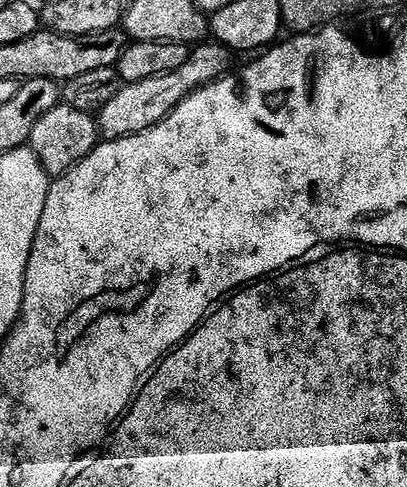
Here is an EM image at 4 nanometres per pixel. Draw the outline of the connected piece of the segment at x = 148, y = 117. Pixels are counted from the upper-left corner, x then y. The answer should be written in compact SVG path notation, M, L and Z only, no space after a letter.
M197 44L190 49L189 58L179 64L179 68L175 68L175 72L167 72L163 76L151 76L151 80L139 80L138 82L126 82L122 85L119 92L115 92L115 96L111 96L111 100L107 100L107 104L103 104L103 108L96 115L97 128L102 139L114 142L120 138L127 136L135 136L147 132L155 124L162 122L167 115L171 113L185 98L194 94L195 91L201 89L202 86L209 86L213 82L230 73L229 58L230 51L226 50L220 44Z

